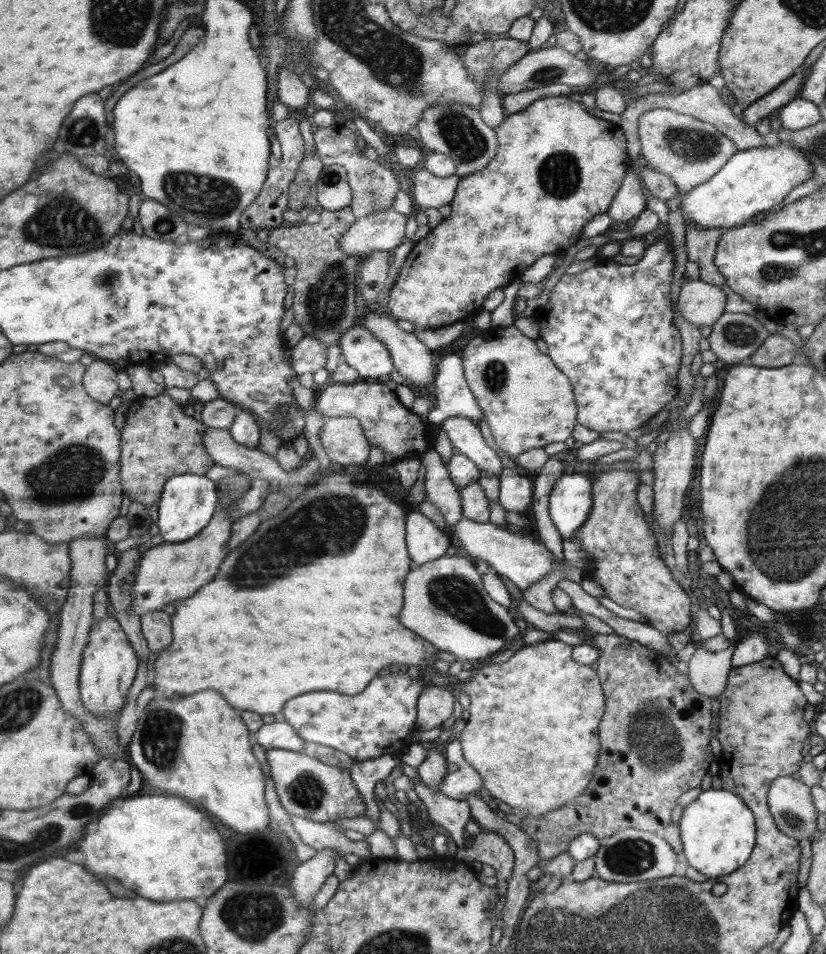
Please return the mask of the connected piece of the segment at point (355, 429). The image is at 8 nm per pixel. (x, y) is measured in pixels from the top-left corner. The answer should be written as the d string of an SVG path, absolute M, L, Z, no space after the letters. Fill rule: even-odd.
M324 415L320 444L331 462L342 466L367 462L372 446L357 418L328 415Z

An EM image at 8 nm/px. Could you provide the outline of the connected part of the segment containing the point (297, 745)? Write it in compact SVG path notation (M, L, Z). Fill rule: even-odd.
M286 721L263 723L253 734L253 742L266 750L292 750L292 752L304 753L304 739L300 738Z

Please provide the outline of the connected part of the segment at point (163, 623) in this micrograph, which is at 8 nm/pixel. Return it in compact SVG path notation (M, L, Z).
M162 609L144 613L140 622L142 634L153 657L160 653L164 646L168 646L168 642L172 642L170 616Z

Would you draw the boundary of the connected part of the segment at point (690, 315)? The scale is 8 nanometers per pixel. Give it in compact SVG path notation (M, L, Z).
M702 280L683 284L678 302L679 314L696 327L713 326L725 313L727 296L715 285Z

